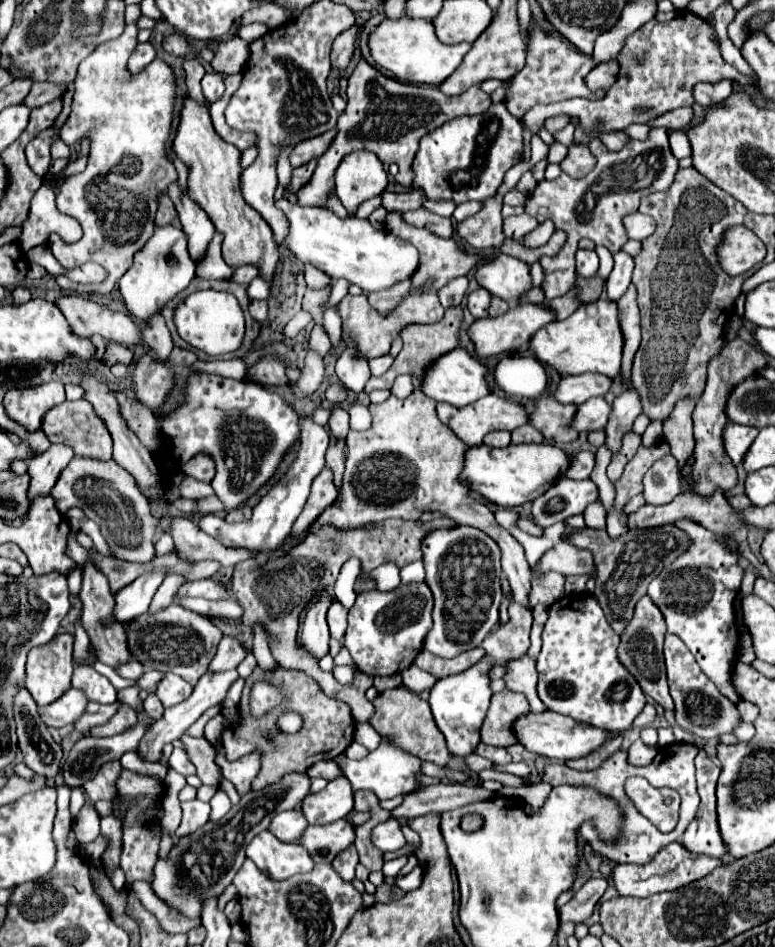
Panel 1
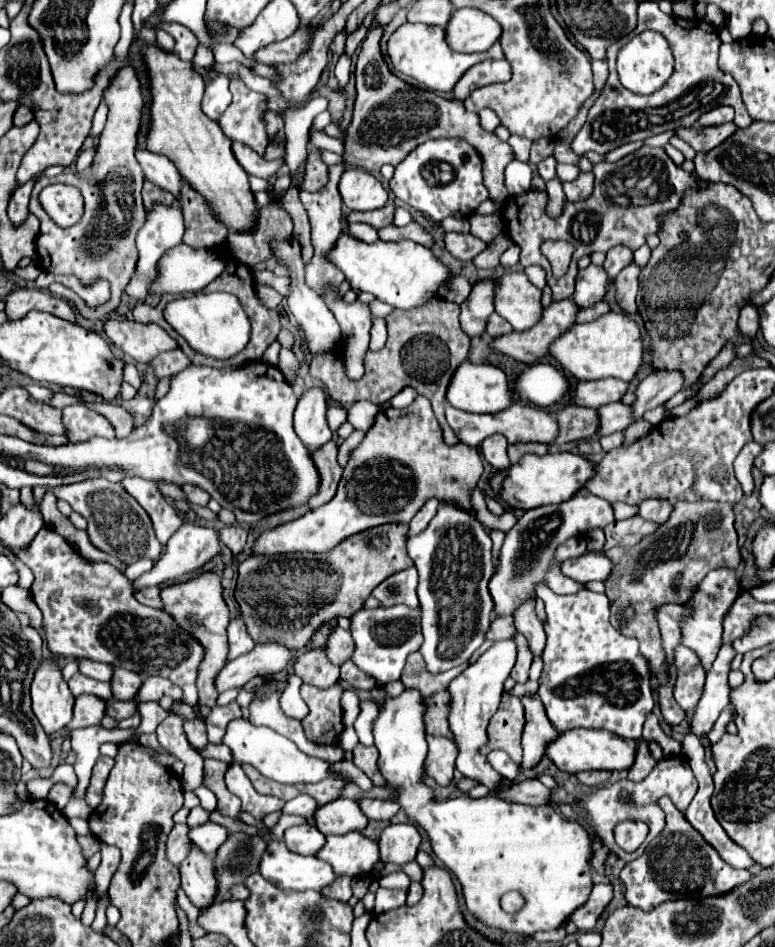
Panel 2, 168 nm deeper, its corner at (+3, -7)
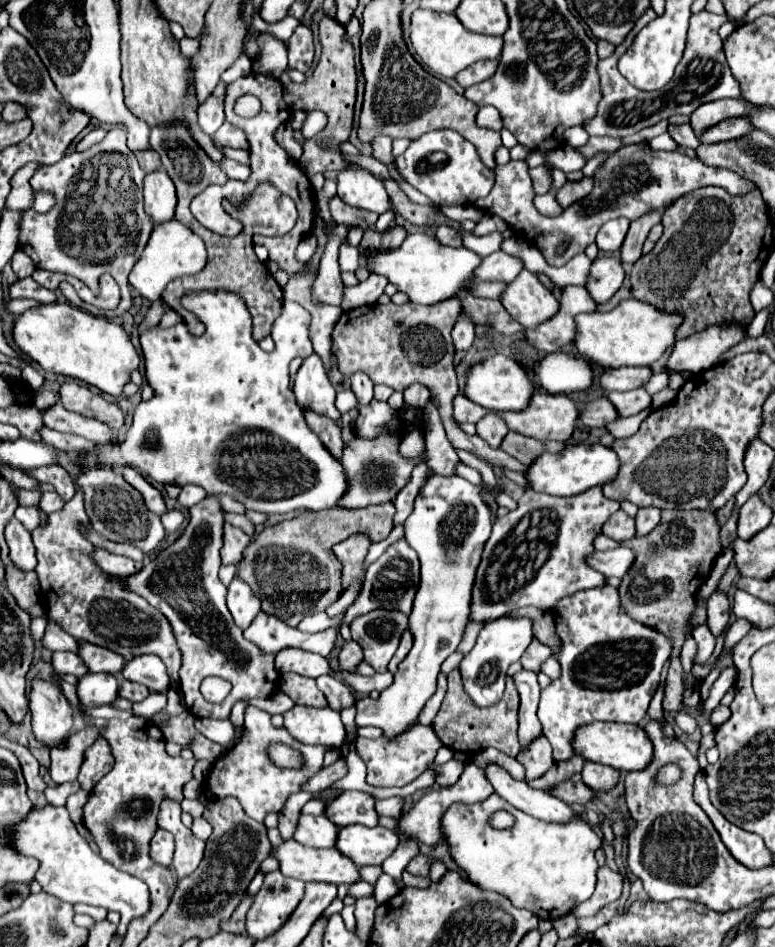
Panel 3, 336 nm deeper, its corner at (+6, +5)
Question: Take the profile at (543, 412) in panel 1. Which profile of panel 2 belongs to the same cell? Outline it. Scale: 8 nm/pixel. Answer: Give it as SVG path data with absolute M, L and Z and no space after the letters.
M566 404L554 414L554 420L558 420L558 436L552 446L592 438L598 430L598 414L592 408Z

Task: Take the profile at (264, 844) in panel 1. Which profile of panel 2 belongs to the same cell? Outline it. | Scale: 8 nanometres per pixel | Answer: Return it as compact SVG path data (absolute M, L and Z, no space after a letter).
M268 840L266 852L262 854L262 864L260 864L260 874L262 878L270 880L282 890L322 890L324 886L332 884L336 878L330 864L324 864L316 856L298 856L286 848L284 842L278 840Z

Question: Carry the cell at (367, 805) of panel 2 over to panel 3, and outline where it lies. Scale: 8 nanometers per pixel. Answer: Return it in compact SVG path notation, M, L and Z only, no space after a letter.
M393 796L393 798L387 798L387 800L377 800L375 810L379 812L379 816L389 816L389 818L399 820L399 816L403 814L403 804L405 804L403 798Z

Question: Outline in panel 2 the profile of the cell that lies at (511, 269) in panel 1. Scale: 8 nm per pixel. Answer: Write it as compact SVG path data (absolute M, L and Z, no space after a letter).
M504 272L502 276L494 278L494 306L496 312L512 324L514 330L522 332L534 326L540 320L542 304L538 290L524 272Z

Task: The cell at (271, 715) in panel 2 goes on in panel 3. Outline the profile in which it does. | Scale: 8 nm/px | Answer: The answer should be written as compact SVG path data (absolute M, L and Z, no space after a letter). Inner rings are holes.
M249 706L245 712L245 736L243 740L227 750L211 768L207 780L205 780L205 792L209 796L215 796L217 800L223 800L227 796L233 796L239 800L243 806L245 814L257 822L263 822L267 814L271 812L281 812L285 806L285 800L301 792L303 784L315 776L323 768L323 754L325 746L305 746L297 740L291 738L291 734L285 728L275 728L271 724L271 716L255 706ZM271 744L285 744L289 748L295 748L303 756L303 766L301 768L279 768L271 764L267 756L267 748Z

